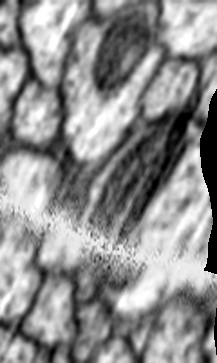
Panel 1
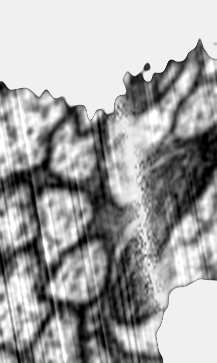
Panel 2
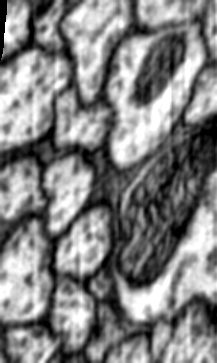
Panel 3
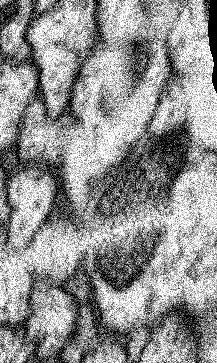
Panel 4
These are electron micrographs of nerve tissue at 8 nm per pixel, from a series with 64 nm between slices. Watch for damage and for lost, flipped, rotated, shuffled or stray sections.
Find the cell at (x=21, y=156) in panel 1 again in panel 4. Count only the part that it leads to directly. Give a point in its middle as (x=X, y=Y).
(x=31, y=195)

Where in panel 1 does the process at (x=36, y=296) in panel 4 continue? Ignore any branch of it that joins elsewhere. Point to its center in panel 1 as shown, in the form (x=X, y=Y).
(x=52, y=323)

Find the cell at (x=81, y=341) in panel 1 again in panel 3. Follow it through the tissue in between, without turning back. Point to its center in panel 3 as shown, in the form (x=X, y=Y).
(x=109, y=334)

